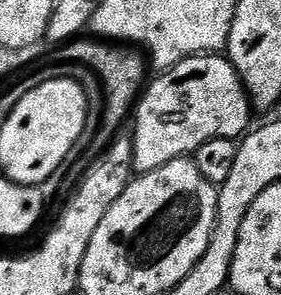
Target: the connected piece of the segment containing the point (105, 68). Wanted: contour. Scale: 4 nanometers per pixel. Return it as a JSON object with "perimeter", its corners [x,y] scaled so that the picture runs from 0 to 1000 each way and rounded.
{"perimeter":[[[263,129],[246,142],[224,146],[221,163],[206,176],[206,190],[221,203],[253,203],[263,217],[310,217],[342,254],[363,268],[363,298],[377,308],[377,369],[363,380],[363,434],[349,434],[331,451],[331,475],[381,475],[388,488],[402,488],[423,471],[434,417],[466,403],[470,383],[480,376],[484,356],[527,285],[527,254],[520,258],[520,217],[527,231],[527,203],[502,173],[480,169],[463,156],[438,156],[420,142],[381,142],[363,129],[331,129],[335,136],[292,136],[306,129]]]}

